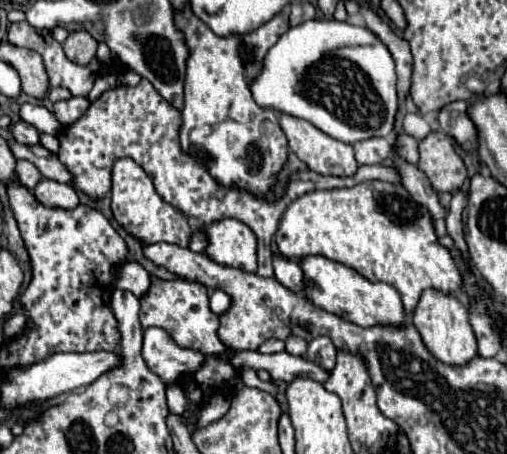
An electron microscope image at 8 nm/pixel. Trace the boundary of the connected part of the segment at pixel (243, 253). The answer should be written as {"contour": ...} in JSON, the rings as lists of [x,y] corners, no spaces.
{"contour":[[[221,219],[205,229],[209,245],[205,253],[219,265],[257,271],[257,237],[237,219]]]}

